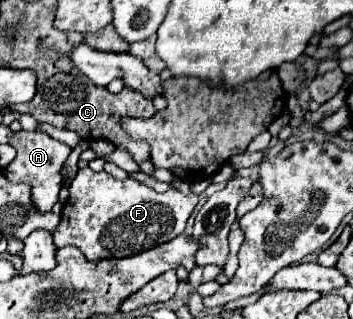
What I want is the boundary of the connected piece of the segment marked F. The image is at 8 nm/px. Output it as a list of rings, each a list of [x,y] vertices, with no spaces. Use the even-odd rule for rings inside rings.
[[[82,168],[70,184],[68,206],[64,206],[60,226],[52,234],[54,244],[58,248],[62,248],[66,244],[78,246],[88,260],[134,256],[134,254],[140,254],[144,250],[154,248],[156,244],[164,244],[164,242],[174,240],[176,236],[180,236],[184,232],[184,226],[186,226],[196,202],[198,202],[196,194],[186,196],[180,190],[170,190],[170,192],[158,194],[156,190],[152,190],[146,184],[140,184],[134,178],[116,180],[116,178],[108,176],[106,172],[94,172],[92,168]]]

